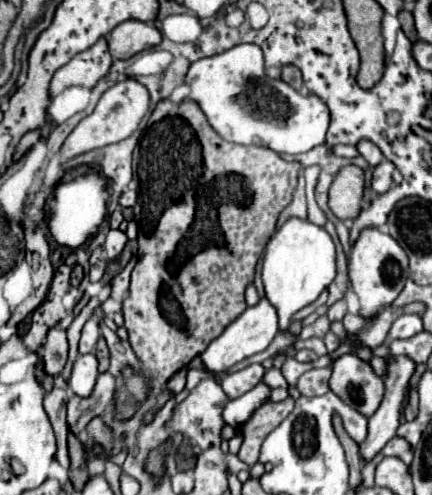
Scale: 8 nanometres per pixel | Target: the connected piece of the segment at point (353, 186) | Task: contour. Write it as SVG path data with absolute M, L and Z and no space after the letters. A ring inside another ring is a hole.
M348 164L334 176L334 182L329 189L328 205L338 220L356 218L360 214L362 190L364 190L362 168Z

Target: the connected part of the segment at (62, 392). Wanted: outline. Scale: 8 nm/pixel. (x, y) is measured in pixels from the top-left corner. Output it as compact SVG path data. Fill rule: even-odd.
M54 386L46 398L44 398L44 410L50 418L50 424L54 428L56 434L56 442L58 442L58 452L56 452L56 460L68 468L70 466L70 458L68 458L68 444L66 444L66 436L68 436L68 424L66 424L66 402L68 402L68 394L66 388L58 388Z

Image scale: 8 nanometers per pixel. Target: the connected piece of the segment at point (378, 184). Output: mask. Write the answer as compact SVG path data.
M382 160L376 168L374 168L374 176L372 176L372 188L382 194L392 186L392 172L394 172L394 164L390 160Z

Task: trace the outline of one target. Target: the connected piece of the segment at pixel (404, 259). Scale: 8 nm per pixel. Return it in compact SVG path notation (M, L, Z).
M364 228L358 240L354 242L348 258L348 278L350 278L352 290L360 298L360 304L362 304L360 314L366 318L374 316L382 308L390 306L390 302L394 302L396 296L402 292L404 282L408 278L408 256L400 248L400 244L386 232L378 228Z

